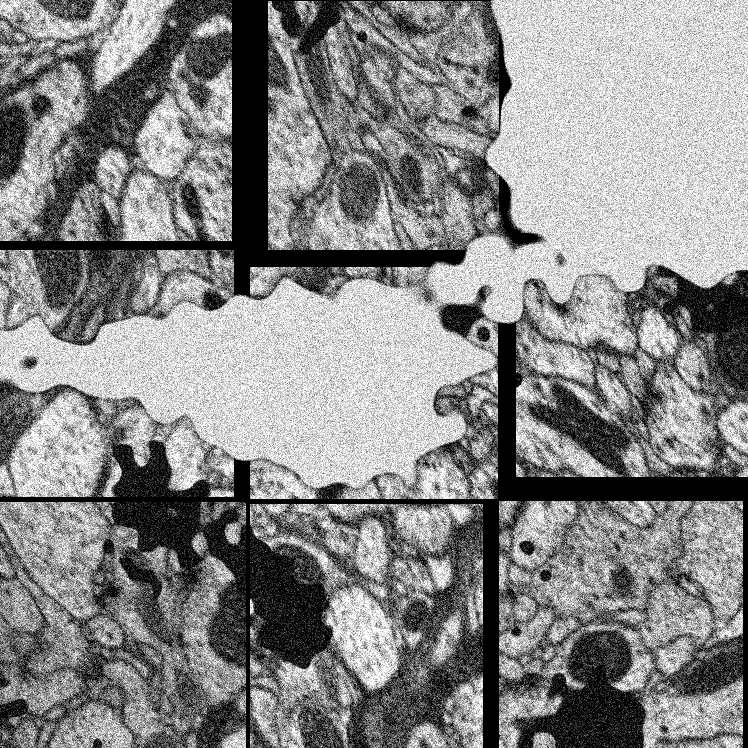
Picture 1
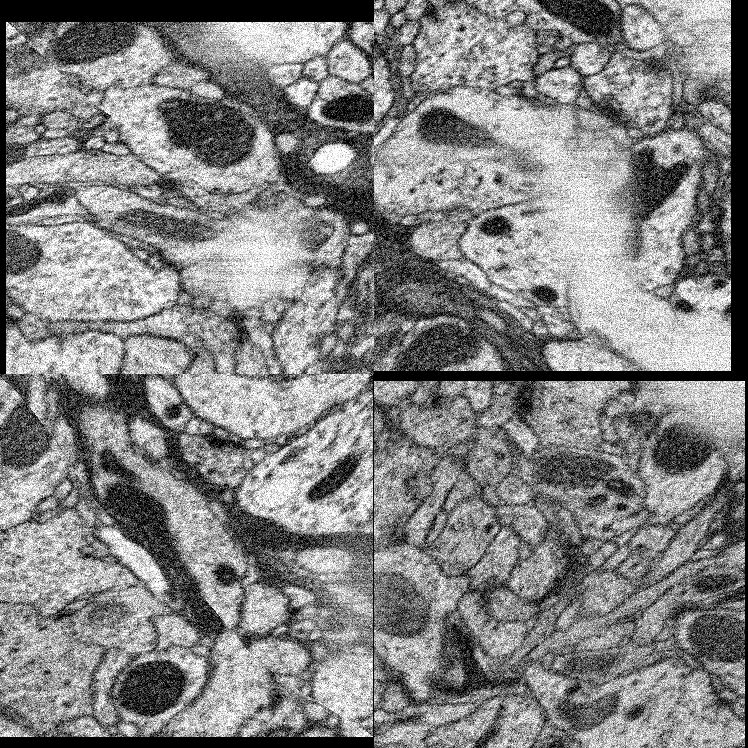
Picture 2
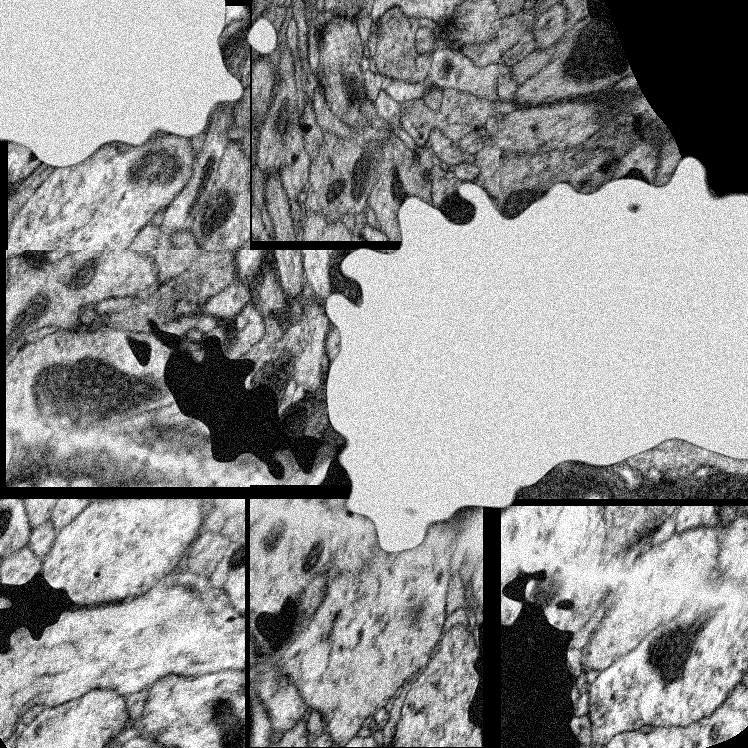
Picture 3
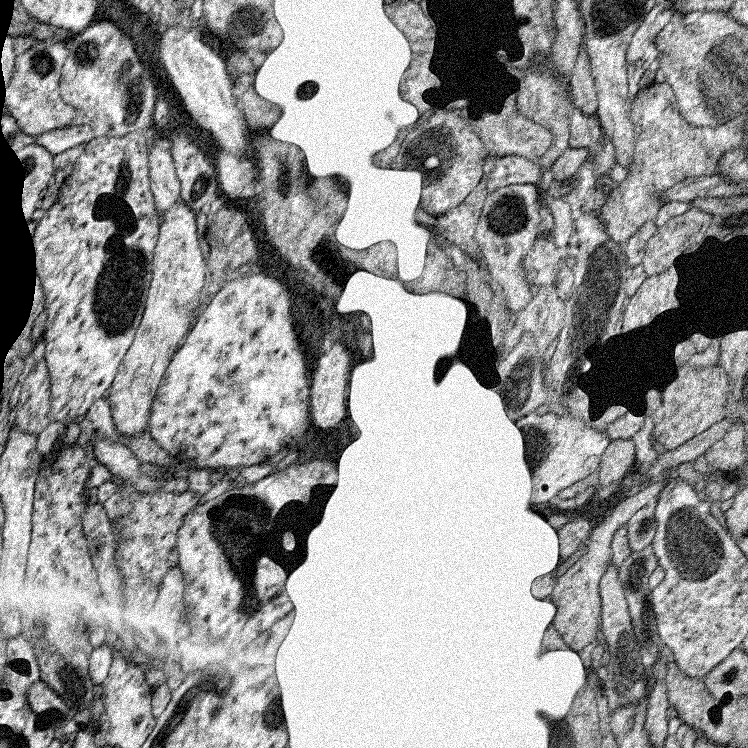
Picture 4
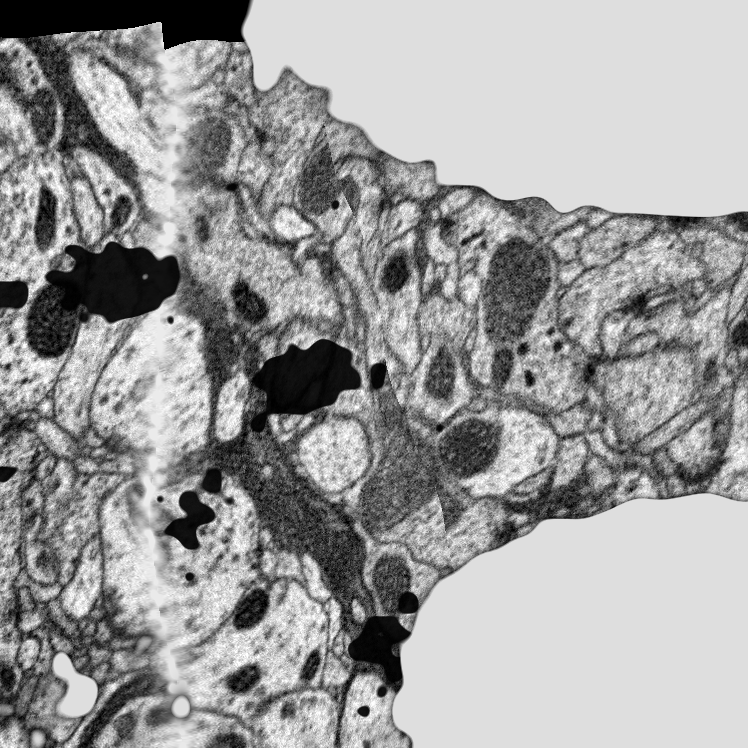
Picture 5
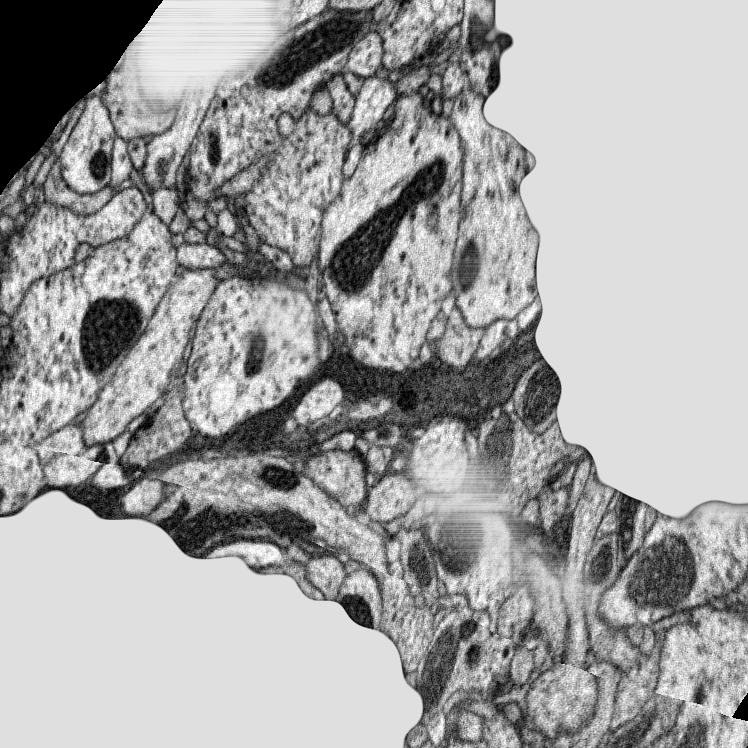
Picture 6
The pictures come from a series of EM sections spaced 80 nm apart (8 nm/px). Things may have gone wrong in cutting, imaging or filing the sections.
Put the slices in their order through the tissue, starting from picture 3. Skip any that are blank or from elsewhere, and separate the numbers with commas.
3, 1, 2, 6, 4, 5

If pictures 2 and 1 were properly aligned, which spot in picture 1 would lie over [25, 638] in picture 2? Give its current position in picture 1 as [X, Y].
[633, 543]

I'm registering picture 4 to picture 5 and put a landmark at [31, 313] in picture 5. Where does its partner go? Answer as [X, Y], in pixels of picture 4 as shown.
[104, 280]

